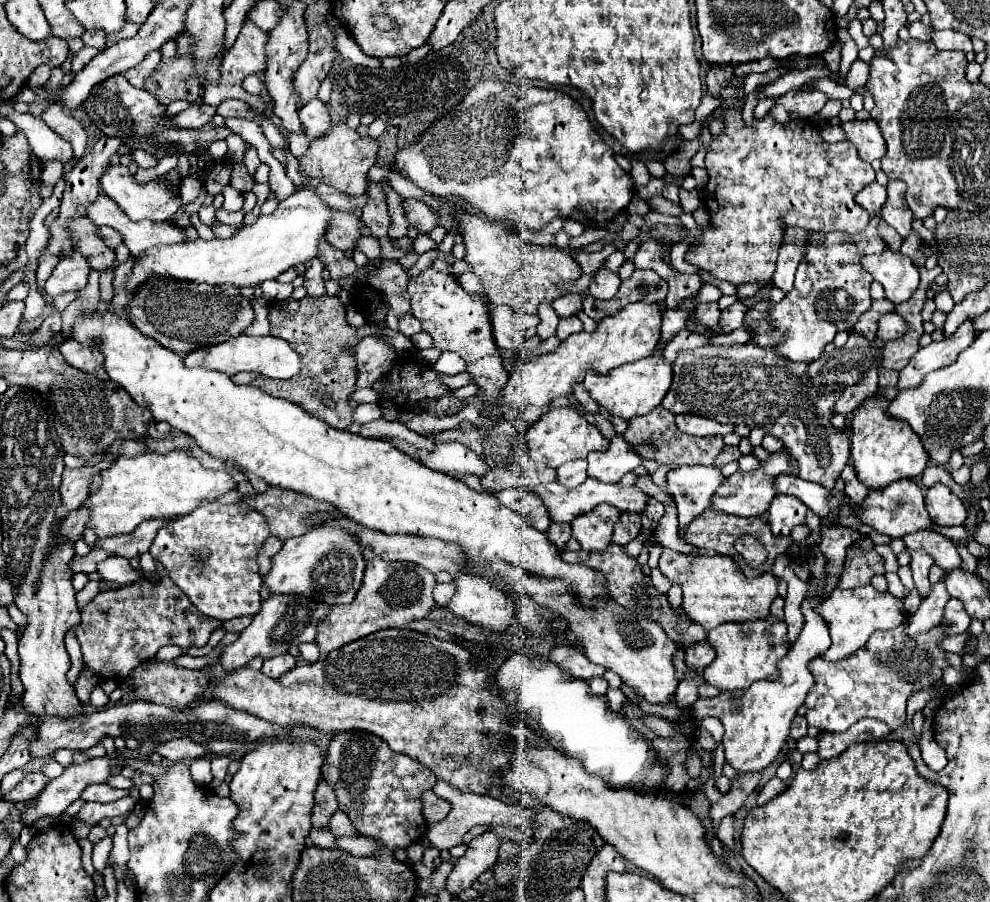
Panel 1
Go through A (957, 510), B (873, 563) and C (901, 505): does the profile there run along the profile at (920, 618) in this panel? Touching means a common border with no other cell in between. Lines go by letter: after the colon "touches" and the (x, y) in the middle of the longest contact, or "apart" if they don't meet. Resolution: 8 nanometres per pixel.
A: apart
B: apart
C: apart

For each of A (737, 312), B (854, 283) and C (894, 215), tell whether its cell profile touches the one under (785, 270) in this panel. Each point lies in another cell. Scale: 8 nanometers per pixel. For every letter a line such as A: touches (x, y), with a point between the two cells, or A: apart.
A: apart
B: touches (798, 265)
C: apart

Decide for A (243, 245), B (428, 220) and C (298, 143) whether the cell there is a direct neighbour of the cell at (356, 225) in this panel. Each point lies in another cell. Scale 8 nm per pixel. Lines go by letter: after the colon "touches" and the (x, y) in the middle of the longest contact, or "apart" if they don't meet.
A: touches (329, 224)
B: apart
C: apart

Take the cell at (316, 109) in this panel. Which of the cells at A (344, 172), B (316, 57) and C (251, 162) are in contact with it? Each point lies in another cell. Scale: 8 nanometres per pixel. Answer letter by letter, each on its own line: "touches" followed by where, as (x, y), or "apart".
A: touches (323, 133)
B: touches (307, 101)
C: apart

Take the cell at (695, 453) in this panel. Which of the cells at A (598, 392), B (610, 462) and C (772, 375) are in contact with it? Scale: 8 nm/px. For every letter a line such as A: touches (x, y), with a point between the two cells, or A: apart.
A: touches (645, 413)
B: touches (635, 444)
C: touches (667, 409)

